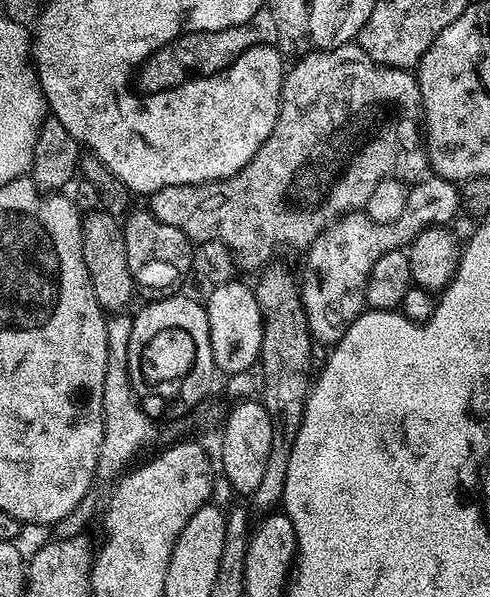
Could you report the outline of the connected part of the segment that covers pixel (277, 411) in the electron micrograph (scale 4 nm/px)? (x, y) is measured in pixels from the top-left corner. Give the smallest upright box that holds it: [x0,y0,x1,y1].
[249,262,313,514]

